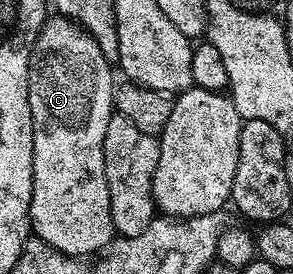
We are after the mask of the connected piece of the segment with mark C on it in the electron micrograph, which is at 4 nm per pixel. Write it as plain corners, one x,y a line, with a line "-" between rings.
65,17
47,18
30,51
28,101
34,126
30,226
37,238
65,255
94,257
105,252
116,238
110,212
108,177
104,169
104,133
108,133
108,121
116,114
116,78
110,72
110,67
111,60
106,58
92,36

